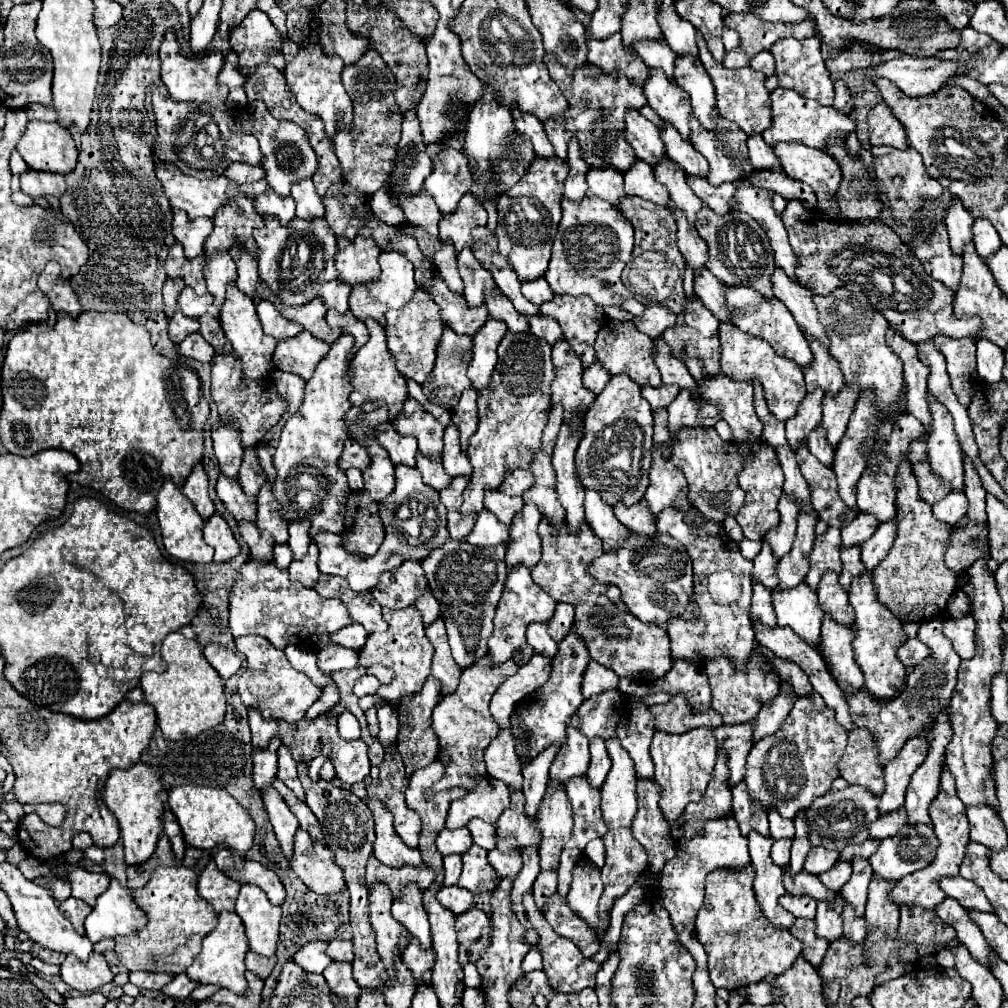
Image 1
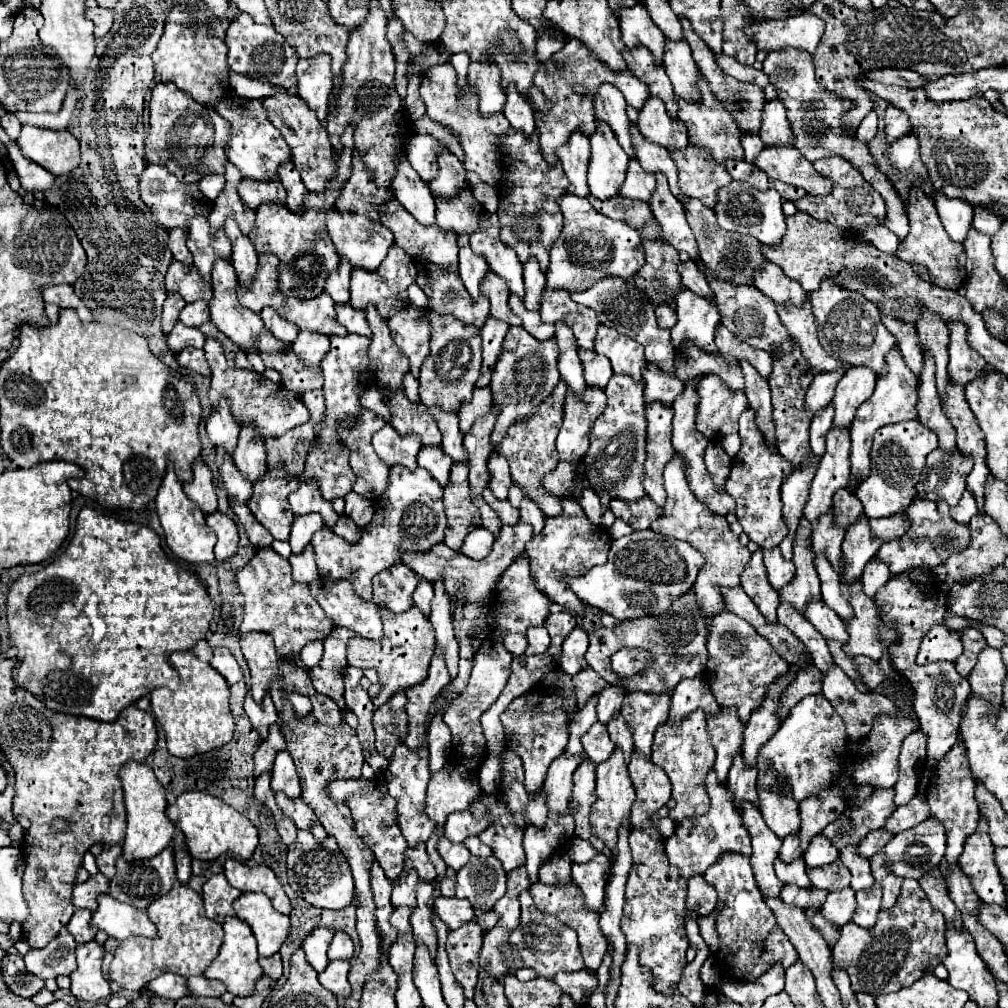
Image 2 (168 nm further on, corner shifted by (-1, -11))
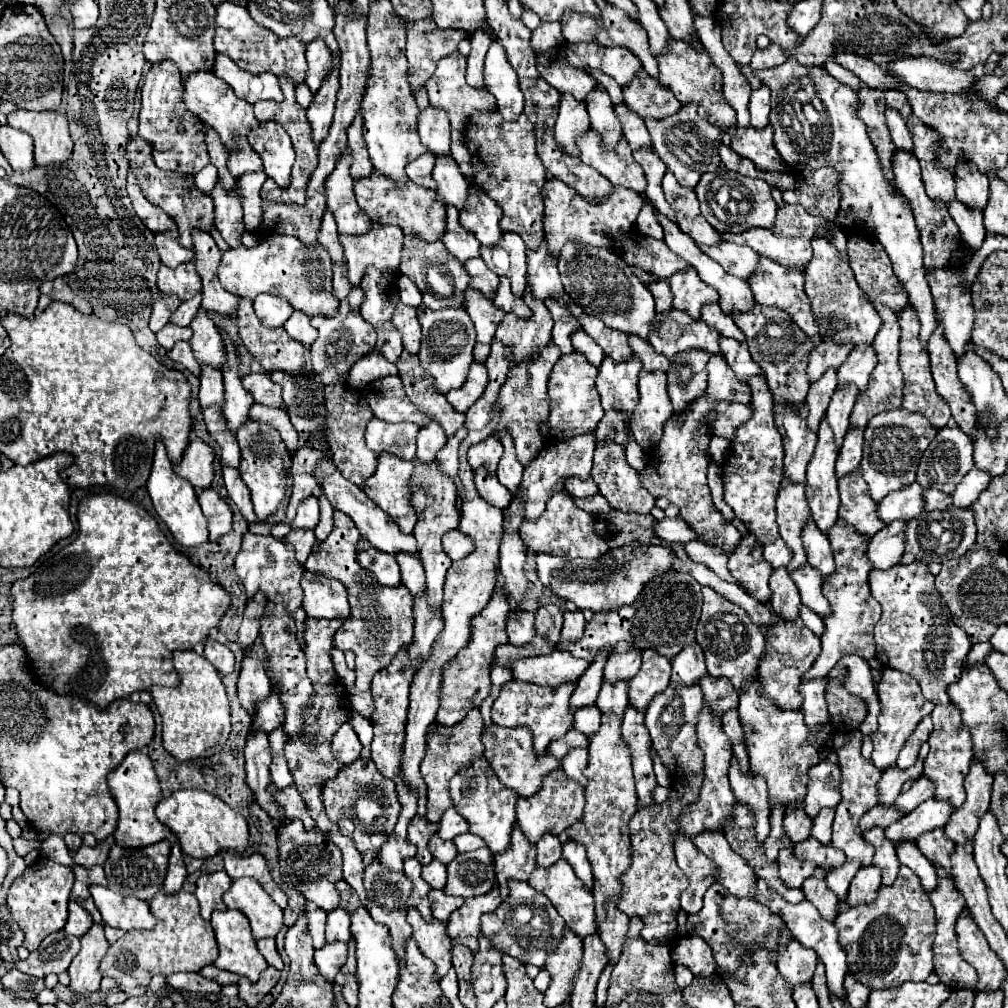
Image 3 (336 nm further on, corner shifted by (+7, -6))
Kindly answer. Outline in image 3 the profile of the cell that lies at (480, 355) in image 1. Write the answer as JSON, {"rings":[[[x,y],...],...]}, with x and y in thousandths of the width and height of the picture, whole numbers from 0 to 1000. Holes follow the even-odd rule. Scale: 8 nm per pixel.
{"rings":[[[462,288],[462,302],[460,308],[466,312],[470,323],[472,323],[472,343],[470,343],[470,359],[480,361],[486,351],[486,341],[490,337],[492,323],[500,315],[498,308],[494,308],[478,290],[474,288]]]}

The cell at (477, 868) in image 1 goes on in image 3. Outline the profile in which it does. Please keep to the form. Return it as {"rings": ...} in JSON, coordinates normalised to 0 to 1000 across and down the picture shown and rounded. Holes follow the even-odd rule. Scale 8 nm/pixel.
{"rings":[[[476,841],[470,845],[454,847],[444,857],[444,875],[440,885],[444,889],[478,889],[492,879],[490,869],[490,853],[484,841]]]}

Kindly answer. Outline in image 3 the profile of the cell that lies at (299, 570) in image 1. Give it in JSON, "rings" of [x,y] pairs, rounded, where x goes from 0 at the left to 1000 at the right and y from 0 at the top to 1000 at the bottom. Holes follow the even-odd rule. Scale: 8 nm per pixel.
{"rings":[[[290,526],[284,534],[282,534],[282,538],[286,538],[288,542],[292,542],[292,546],[294,546],[294,556],[298,558],[298,560],[302,560],[304,558],[304,554],[308,552],[308,546],[310,546],[310,542],[312,542],[312,528],[310,526]]]}

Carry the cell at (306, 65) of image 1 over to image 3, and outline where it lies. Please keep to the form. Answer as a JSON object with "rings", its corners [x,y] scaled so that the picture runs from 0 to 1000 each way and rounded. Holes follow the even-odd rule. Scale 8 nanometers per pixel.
{"rings":[[[312,40],[304,46],[304,60],[306,60],[306,71],[304,71],[304,85],[310,89],[310,93],[315,91],[319,79],[327,71],[327,50],[319,40]]]}

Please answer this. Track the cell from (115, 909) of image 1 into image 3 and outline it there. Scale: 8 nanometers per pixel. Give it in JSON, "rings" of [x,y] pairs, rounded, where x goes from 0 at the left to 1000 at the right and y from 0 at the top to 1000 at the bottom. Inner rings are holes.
{"rings":[[[89,879],[89,887],[105,919],[121,923],[149,923],[153,921],[153,909],[147,903],[147,897],[137,891],[121,889],[107,883],[105,879]]]}

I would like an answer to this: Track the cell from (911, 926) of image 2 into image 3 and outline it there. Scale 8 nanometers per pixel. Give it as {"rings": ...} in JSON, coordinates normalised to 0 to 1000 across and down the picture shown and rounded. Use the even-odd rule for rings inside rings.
{"rings":[[[893,859],[885,879],[873,879],[871,891],[863,899],[855,903],[833,903],[827,919],[831,921],[831,935],[841,948],[841,964],[863,982],[889,980],[901,972],[915,974],[925,964],[929,909],[911,869],[899,859]]]}

